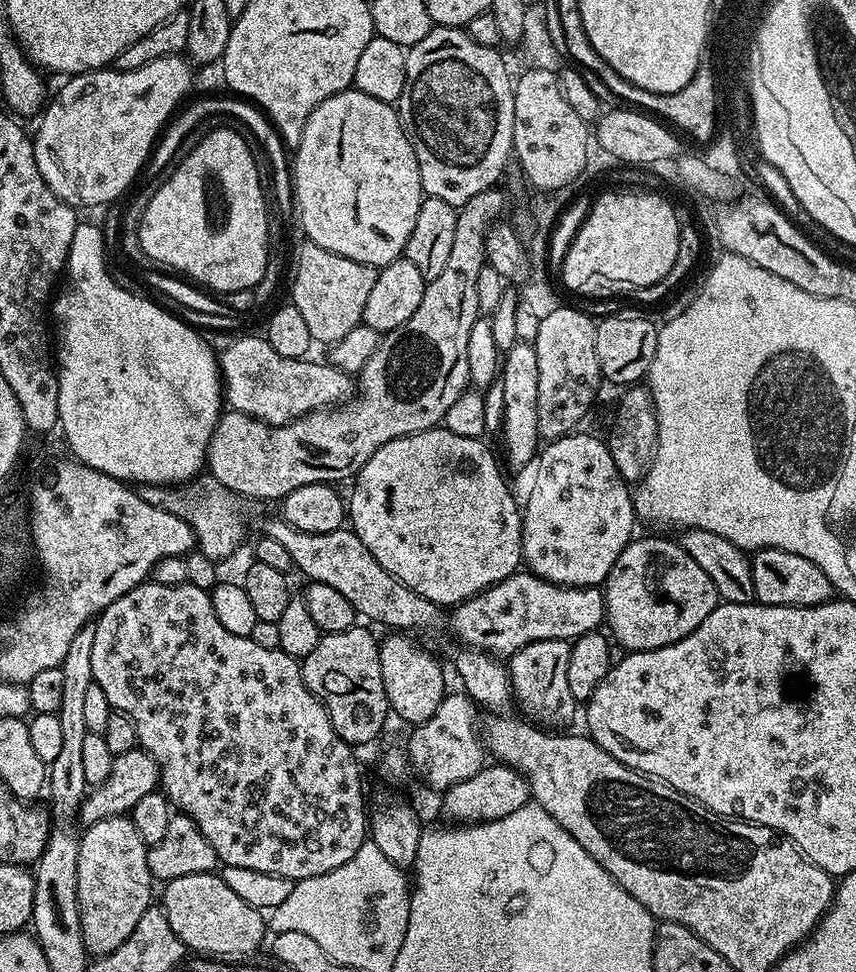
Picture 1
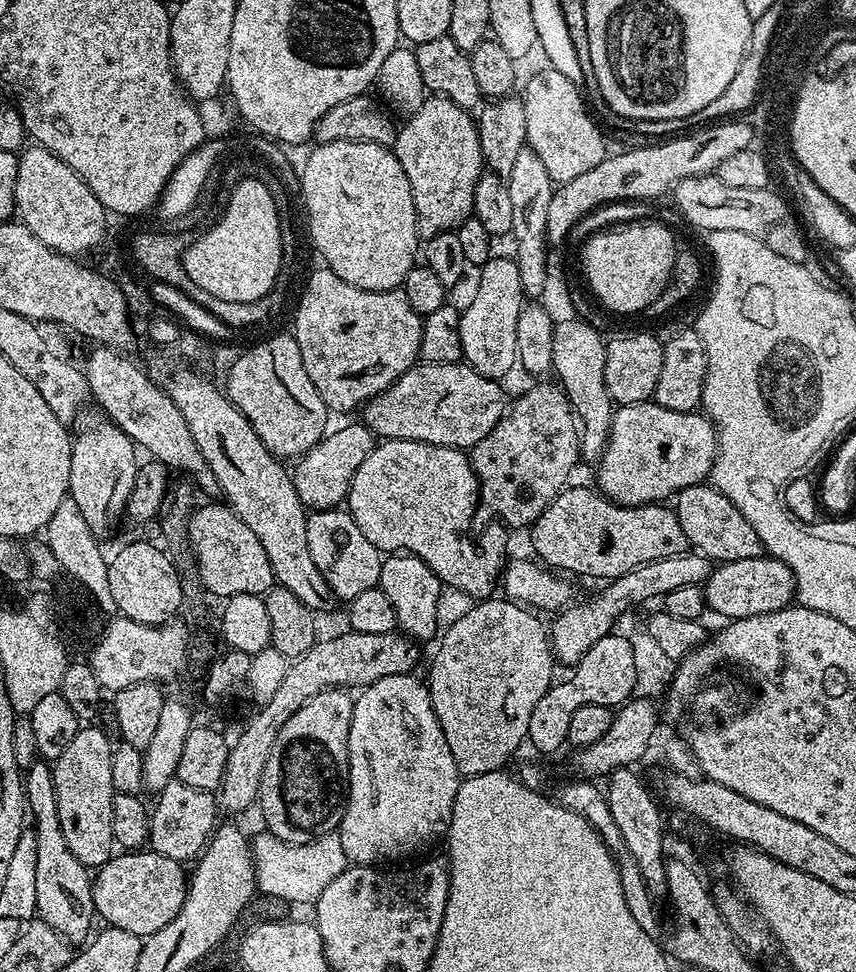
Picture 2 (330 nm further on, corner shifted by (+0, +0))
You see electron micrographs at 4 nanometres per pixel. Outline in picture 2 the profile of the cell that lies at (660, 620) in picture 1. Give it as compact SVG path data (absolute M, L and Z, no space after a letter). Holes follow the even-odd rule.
M765 554L758 558L738 558L738 562L717 563L703 582L702 591L705 605L711 611L713 608L718 615L733 621L789 607L796 595L796 583L786 562Z

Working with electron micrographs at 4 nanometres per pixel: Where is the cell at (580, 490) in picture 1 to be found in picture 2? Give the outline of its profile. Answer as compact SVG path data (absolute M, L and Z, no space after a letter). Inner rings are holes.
M655 399L619 405L613 411L612 425L608 431L608 444L600 455L596 468L599 491L613 504L635 506L655 504L675 497L676 493L709 479L712 463L716 460L716 427L699 411L679 412L658 406Z

